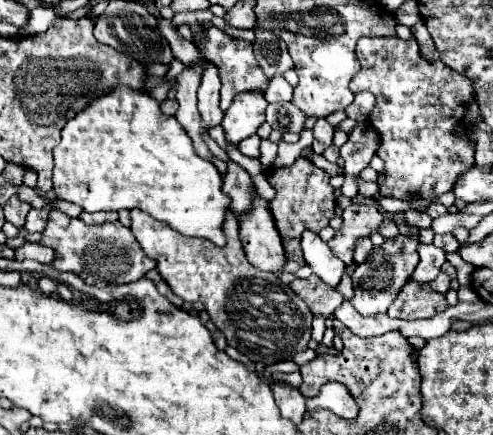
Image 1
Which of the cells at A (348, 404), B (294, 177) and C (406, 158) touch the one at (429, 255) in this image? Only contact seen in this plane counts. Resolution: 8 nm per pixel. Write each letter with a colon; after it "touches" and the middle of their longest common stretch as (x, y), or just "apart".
A: apart
B: apart
C: apart

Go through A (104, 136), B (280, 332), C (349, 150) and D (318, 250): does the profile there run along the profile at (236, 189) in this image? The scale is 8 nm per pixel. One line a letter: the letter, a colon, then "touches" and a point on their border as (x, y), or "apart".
A: touches (225, 193)
B: touches (233, 212)
C: apart
D: apart

